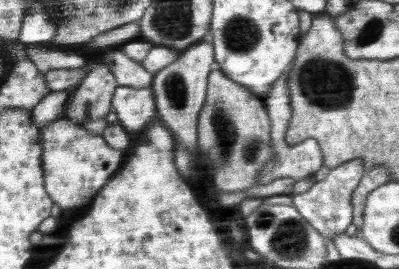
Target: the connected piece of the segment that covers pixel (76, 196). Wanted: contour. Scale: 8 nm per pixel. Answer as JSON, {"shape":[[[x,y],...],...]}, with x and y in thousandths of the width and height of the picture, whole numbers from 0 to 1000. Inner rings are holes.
{"shape":[[[168,431],[103,472],[103,528],[103,621],[108,621],[110,695],[120,710],[123,736],[158,781],[221,770],[248,706],[308,617],[331,558],[323,543],[296,558],[271,543],[268,524],[253,502],[228,494],[213,472],[185,457]]]}

